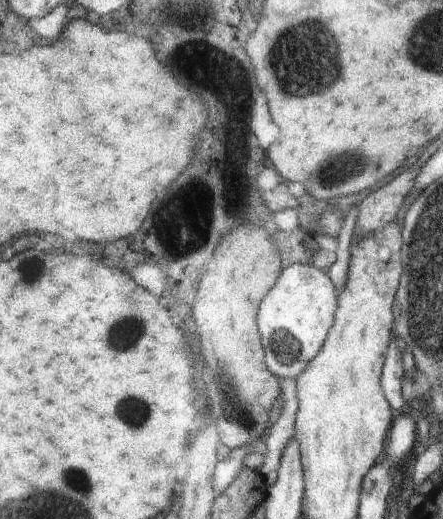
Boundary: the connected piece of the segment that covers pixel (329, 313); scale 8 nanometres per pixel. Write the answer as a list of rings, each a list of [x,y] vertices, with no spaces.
[[[306,261],[292,263],[283,269],[271,292],[263,298],[257,314],[269,372],[281,379],[296,380],[312,358],[319,354],[333,324],[336,308],[336,286],[327,273]]]

